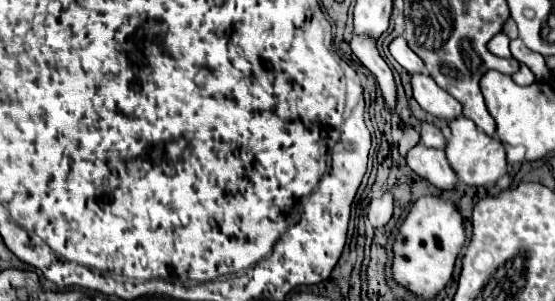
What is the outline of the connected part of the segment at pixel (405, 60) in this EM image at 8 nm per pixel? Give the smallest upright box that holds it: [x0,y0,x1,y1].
[389,35,425,73]

